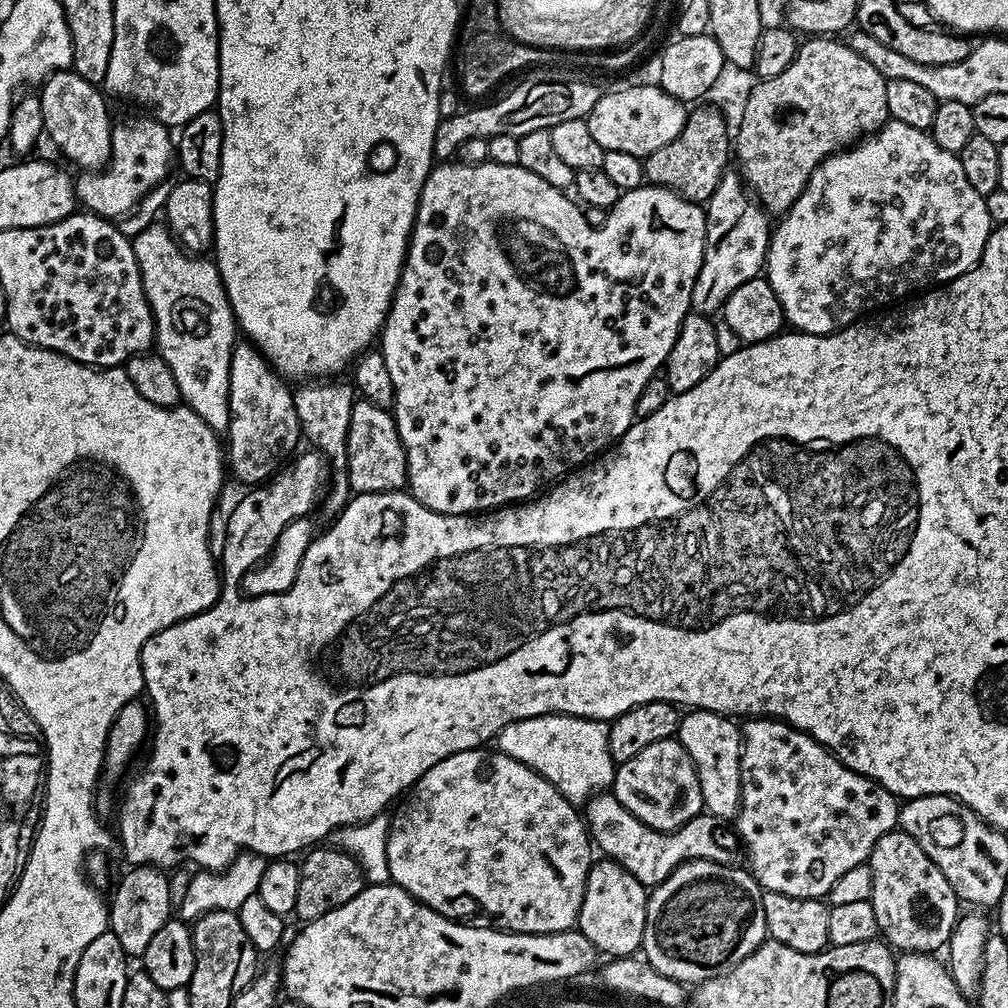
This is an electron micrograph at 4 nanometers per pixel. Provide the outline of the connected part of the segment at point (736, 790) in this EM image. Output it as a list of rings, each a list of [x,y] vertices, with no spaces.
[[[688,710],[681,715],[678,739],[696,767],[707,815],[731,821],[740,808],[742,732],[737,721],[719,712]]]

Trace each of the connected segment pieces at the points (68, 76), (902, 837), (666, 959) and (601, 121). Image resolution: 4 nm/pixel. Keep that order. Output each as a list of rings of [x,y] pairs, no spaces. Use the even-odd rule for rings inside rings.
[[[61,70],[44,81],[38,95],[47,139],[52,139],[77,164],[77,169],[98,172],[107,168],[112,156],[114,120],[108,117],[105,93],[97,85],[86,82],[75,70]]]
[[[890,831],[878,838],[870,857],[870,867],[873,876],[870,901],[879,935],[901,953],[932,954],[937,951],[935,948],[943,949],[956,929],[958,897],[950,882],[946,882],[942,870],[930,862],[922,846],[905,832]]]
[[[688,860],[680,864],[648,893],[643,958],[654,970],[685,986],[699,986],[705,980],[723,976],[725,972],[738,966],[742,958],[754,954],[754,950],[758,950],[758,946],[768,936],[761,895],[762,889],[747,867],[709,860]]]
[[[652,83],[632,84],[629,88],[618,89],[617,92],[605,91],[586,119],[590,134],[594,134],[598,146],[602,146],[605,152],[626,150],[626,154],[643,158],[674,142],[674,138],[678,138],[682,126],[687,122],[688,114],[685,101],[674,99]]]

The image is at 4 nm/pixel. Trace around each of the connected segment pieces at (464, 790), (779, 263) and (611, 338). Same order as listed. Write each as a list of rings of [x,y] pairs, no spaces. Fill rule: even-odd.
[[[483,747],[471,748],[458,754],[450,754],[438,766],[426,770],[418,783],[408,789],[406,795],[399,801],[400,809],[390,816],[388,826],[388,855],[389,874],[391,883],[405,888],[415,900],[433,908],[438,914],[449,918],[476,918],[480,911],[493,916],[495,923],[501,929],[509,932],[533,932],[534,934],[550,934],[551,932],[569,931],[580,919],[580,907],[586,890],[586,878],[594,863],[594,845],[590,839],[590,833],[585,821],[578,813],[577,805],[571,804],[554,785],[544,776],[540,776],[527,768],[522,762],[510,758],[499,750],[484,752]]]
[[[889,119],[879,132],[871,133],[855,146],[849,146],[837,152],[835,156],[827,156],[810,174],[799,198],[779,217],[780,225],[777,228],[775,225],[770,232],[766,279],[778,302],[784,307],[785,321],[797,332],[825,336],[831,332],[838,332],[849,324],[857,323],[863,317],[860,315],[863,314],[864,308],[876,308],[879,304],[900,300],[911,292],[920,294],[966,274],[982,258],[988,235],[994,227],[984,198],[982,194],[978,194],[978,190],[974,190],[974,186],[970,186],[957,153],[942,150],[942,146],[938,146],[925,129],[906,126],[897,120]]]
[[[440,162],[433,167],[432,173],[426,178],[426,182],[422,186],[420,205],[416,211],[416,221],[412,227],[412,234],[408,238],[408,254],[404,257],[404,268],[400,272],[400,282],[396,285],[396,295],[392,297],[392,305],[388,307],[388,316],[384,320],[384,327],[380,329],[378,337],[378,351],[386,358],[386,370],[390,370],[390,382],[394,382],[394,415],[398,434],[402,438],[402,446],[406,450],[406,462],[408,463],[406,488],[415,500],[422,502],[422,506],[426,506],[438,514],[466,516],[469,514],[488,514],[505,506],[515,506],[521,502],[531,501],[539,493],[536,492],[539,488],[544,490],[555,485],[561,478],[575,473],[581,466],[587,465],[593,458],[599,457],[603,453],[600,452],[603,448],[609,447],[608,449],[611,449],[623,438],[626,430],[637,419],[638,394],[642,394],[642,386],[646,386],[646,382],[650,382],[650,378],[663,369],[664,362],[678,338],[678,330],[691,309],[694,282],[698,278],[698,270],[702,266],[702,258],[704,257],[708,217],[701,205],[690,202],[686,198],[682,198],[677,192],[662,188],[659,184],[647,182],[629,192],[621,192],[616,205],[605,215],[608,217],[605,218],[604,224],[598,225],[597,228],[592,228],[591,222],[584,217],[583,211],[585,212],[585,209],[565,189],[550,186],[550,182],[538,178],[538,174],[530,174],[530,170],[526,170],[519,163],[494,164],[487,162],[480,165],[464,165],[459,162]]]

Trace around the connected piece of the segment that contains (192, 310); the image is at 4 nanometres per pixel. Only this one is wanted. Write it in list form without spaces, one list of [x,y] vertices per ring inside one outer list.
[[[155,222],[150,224],[149,227],[142,230],[141,233],[131,237],[131,242],[132,249],[134,250],[134,258],[138,258],[138,262],[140,263],[144,293],[148,299],[148,305],[152,307],[152,317],[156,323],[155,351],[159,352],[160,357],[166,362],[166,366],[170,366],[171,372],[174,373],[174,379],[178,381],[181,401],[183,401],[187,407],[192,408],[194,412],[202,418],[202,422],[206,422],[206,426],[210,426],[217,434],[227,433],[228,423],[230,422],[230,358],[232,357],[233,348],[235,348],[238,343],[238,325],[236,315],[232,313],[232,307],[228,301],[228,295],[224,289],[220,272],[216,269],[215,263],[213,263],[211,259],[187,251],[184,245],[168,231],[163,223]]]

